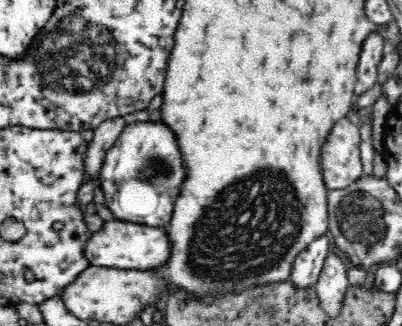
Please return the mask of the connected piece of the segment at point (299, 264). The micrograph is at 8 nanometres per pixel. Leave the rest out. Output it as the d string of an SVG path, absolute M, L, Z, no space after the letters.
M325 234L308 244L294 259L289 279L300 288L312 288L318 280L324 258L328 256L330 240Z

